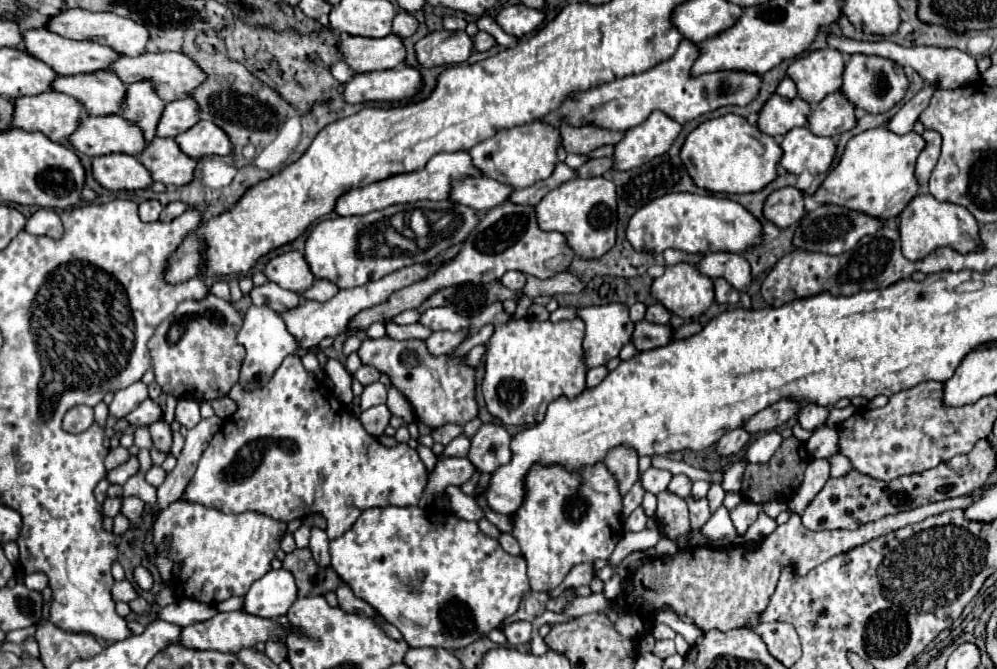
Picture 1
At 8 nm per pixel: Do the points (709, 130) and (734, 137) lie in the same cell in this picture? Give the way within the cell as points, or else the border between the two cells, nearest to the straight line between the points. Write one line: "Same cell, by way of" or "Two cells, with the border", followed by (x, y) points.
Same cell, by way of (721, 132)

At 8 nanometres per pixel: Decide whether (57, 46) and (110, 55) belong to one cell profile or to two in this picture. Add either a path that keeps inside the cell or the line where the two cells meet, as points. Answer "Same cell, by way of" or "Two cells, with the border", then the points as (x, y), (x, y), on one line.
Same cell, by way of (84, 49)

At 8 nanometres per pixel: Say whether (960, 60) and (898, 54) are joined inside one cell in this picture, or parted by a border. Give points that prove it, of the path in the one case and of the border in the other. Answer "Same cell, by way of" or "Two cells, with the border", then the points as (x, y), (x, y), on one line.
Same cell, by way of (955, 68)

